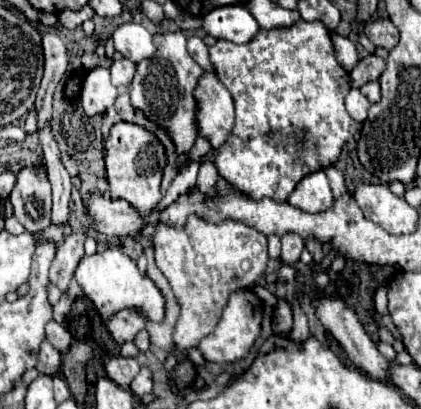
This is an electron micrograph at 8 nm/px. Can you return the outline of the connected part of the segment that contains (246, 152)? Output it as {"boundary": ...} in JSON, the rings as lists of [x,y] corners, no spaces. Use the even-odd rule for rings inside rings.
{"boundary":[[[300,20],[292,28],[260,30],[258,36],[250,40],[250,44],[232,44],[228,40],[218,40],[210,48],[210,60],[216,68],[218,78],[232,94],[236,106],[236,122],[232,134],[218,148],[214,164],[226,182],[230,182],[236,190],[252,200],[272,198],[276,202],[286,202],[294,186],[304,176],[334,164],[346,140],[360,130],[360,124],[354,122],[344,108],[344,98],[350,90],[350,76],[338,64],[330,32],[318,20]]]}

